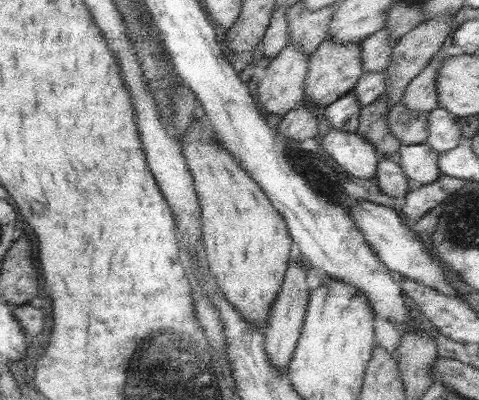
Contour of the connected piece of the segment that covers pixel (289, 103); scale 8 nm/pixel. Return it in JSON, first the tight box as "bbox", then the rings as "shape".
{"bbox":[256,44,308,115],"shape":[[[286,44],[280,52],[265,65],[261,66],[256,83],[256,99],[264,114],[278,113],[284,115],[298,105],[303,104],[303,81],[308,71],[308,59],[296,44]]]}

